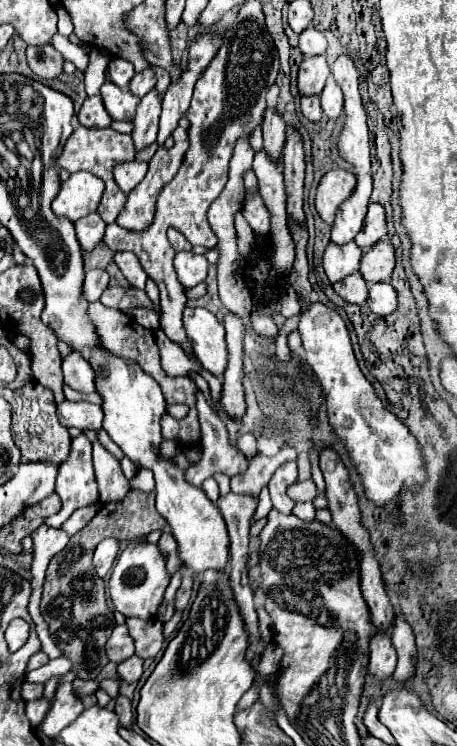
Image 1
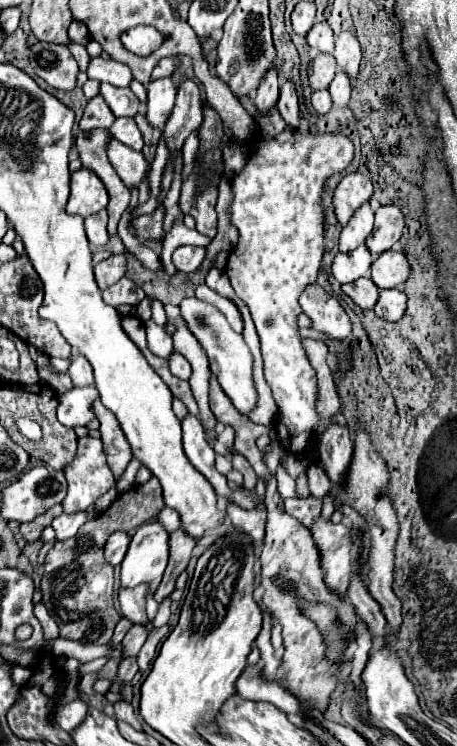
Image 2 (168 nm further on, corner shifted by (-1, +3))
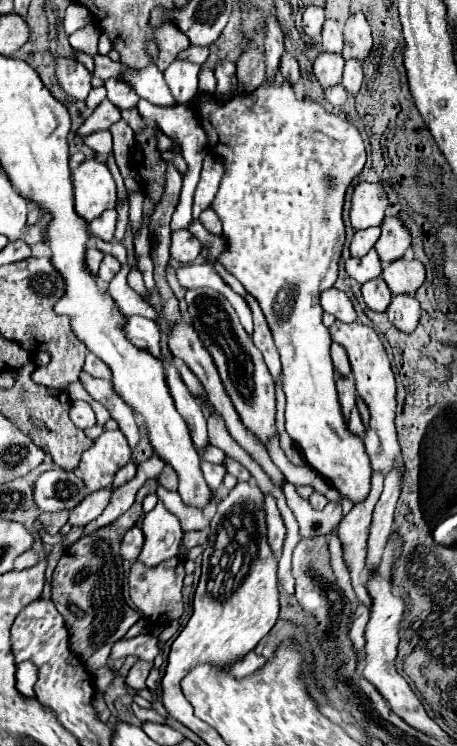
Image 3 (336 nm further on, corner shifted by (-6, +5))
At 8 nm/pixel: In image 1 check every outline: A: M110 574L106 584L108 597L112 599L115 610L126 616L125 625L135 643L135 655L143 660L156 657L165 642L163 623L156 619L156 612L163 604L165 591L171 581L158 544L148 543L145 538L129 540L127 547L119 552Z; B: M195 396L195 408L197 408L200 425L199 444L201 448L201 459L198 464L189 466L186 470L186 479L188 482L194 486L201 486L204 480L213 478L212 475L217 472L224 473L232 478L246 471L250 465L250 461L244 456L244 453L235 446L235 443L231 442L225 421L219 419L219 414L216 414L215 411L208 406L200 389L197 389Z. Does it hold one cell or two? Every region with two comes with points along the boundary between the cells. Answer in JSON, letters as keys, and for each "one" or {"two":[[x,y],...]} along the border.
{"A":{"two":[[126,617],[141,617],[155,618]]},"B":"one"}

